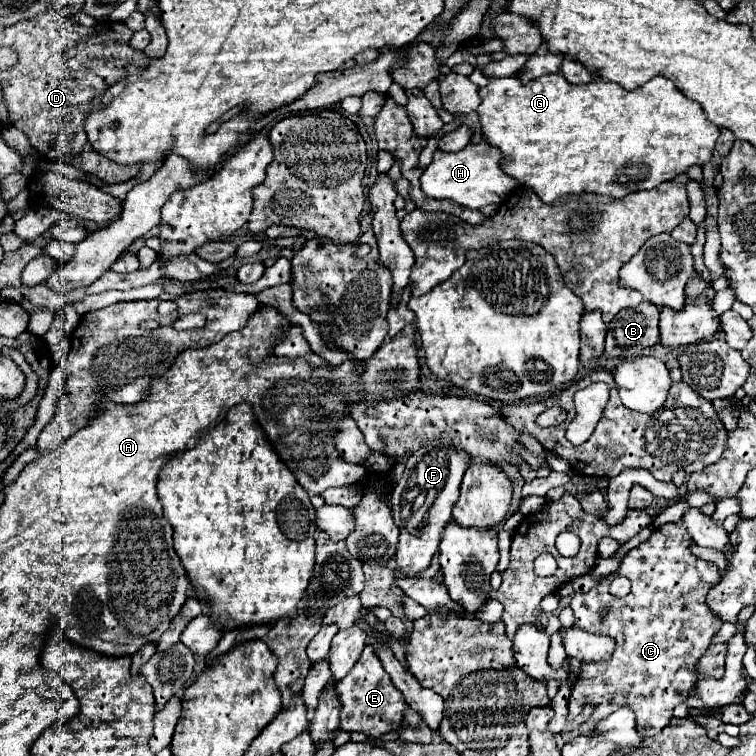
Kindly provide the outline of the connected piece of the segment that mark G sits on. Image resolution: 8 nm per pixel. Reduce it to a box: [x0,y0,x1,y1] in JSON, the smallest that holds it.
[477,73,719,203]

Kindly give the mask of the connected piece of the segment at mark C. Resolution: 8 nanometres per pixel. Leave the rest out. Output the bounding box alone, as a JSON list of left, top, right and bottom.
[569,521,723,737]

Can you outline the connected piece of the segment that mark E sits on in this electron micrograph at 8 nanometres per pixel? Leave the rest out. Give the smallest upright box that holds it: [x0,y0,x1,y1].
[337,645,407,739]

